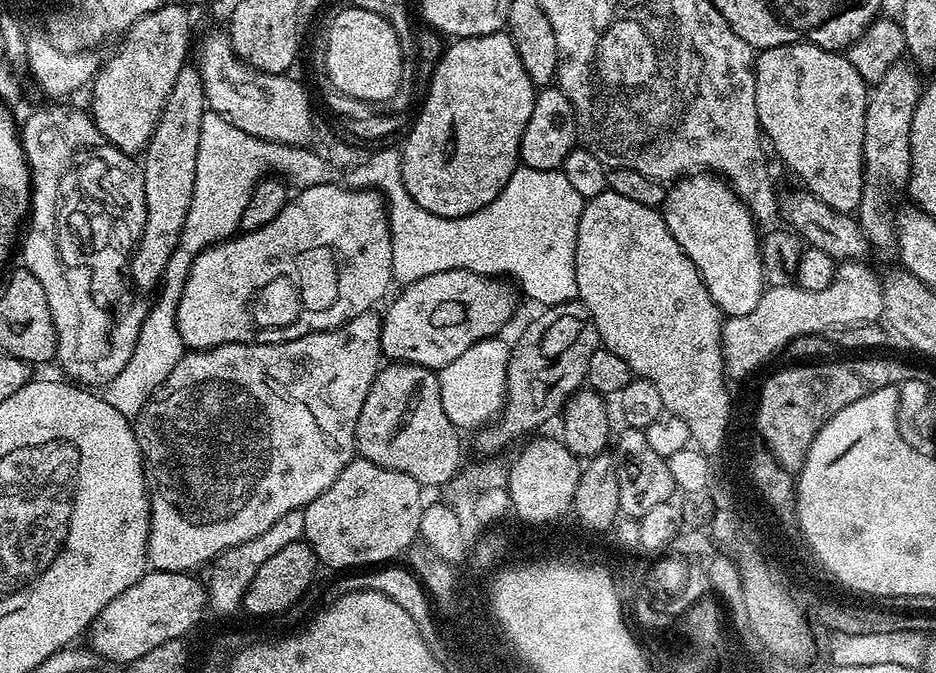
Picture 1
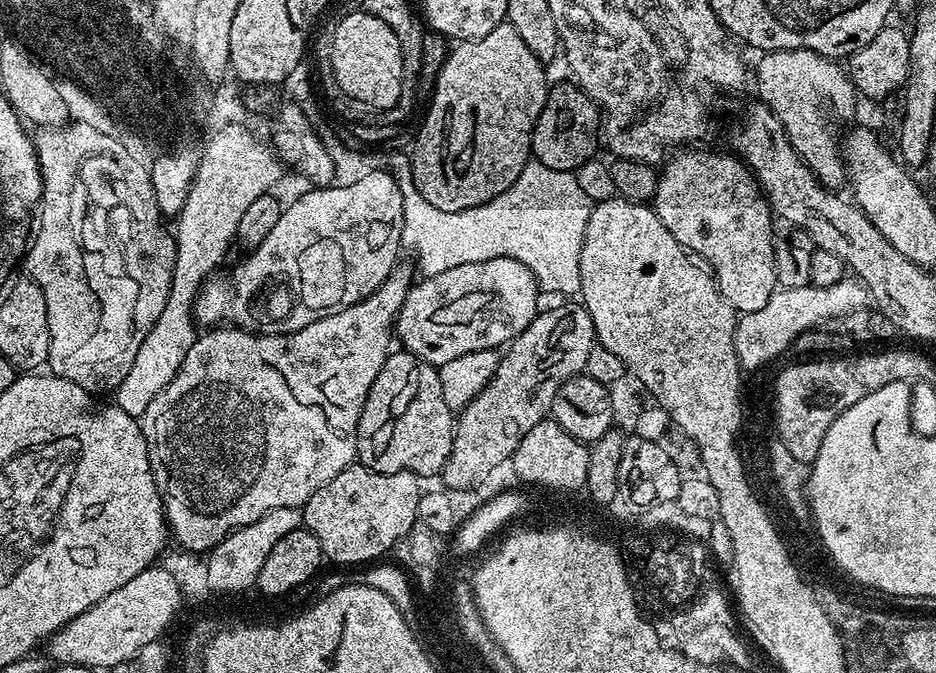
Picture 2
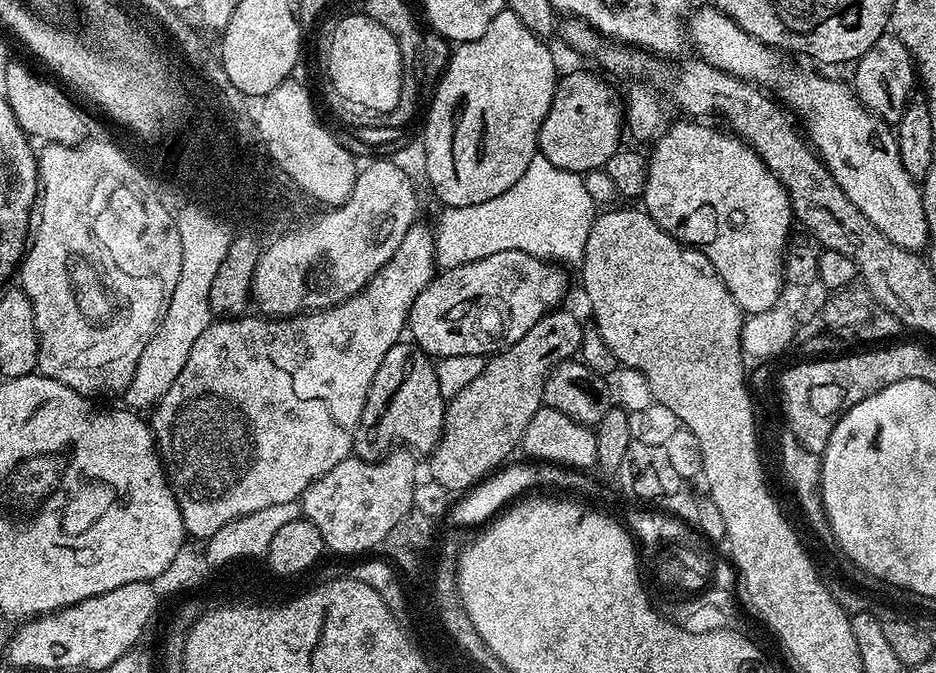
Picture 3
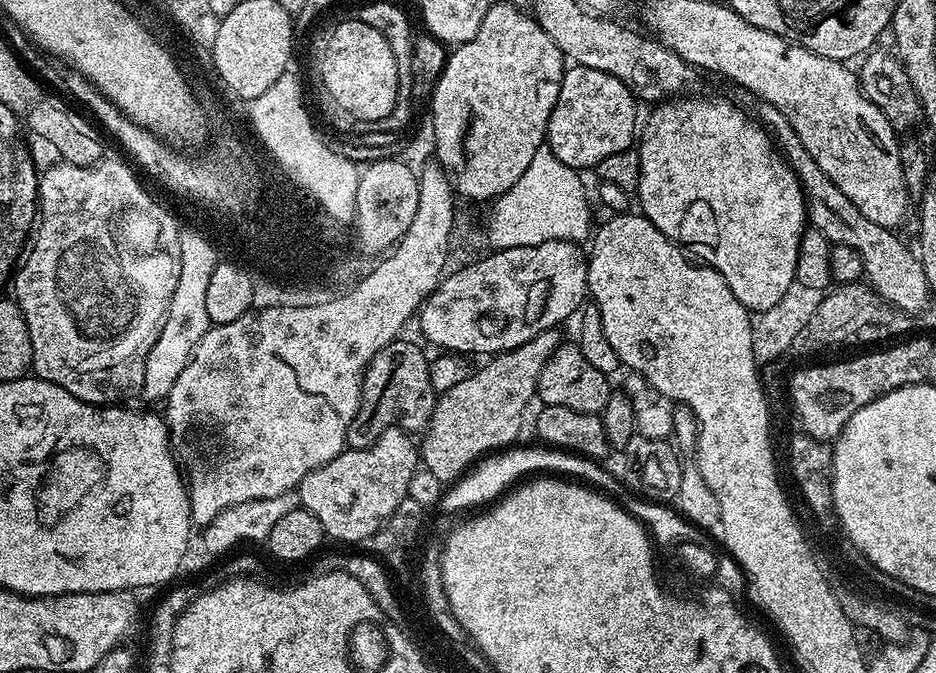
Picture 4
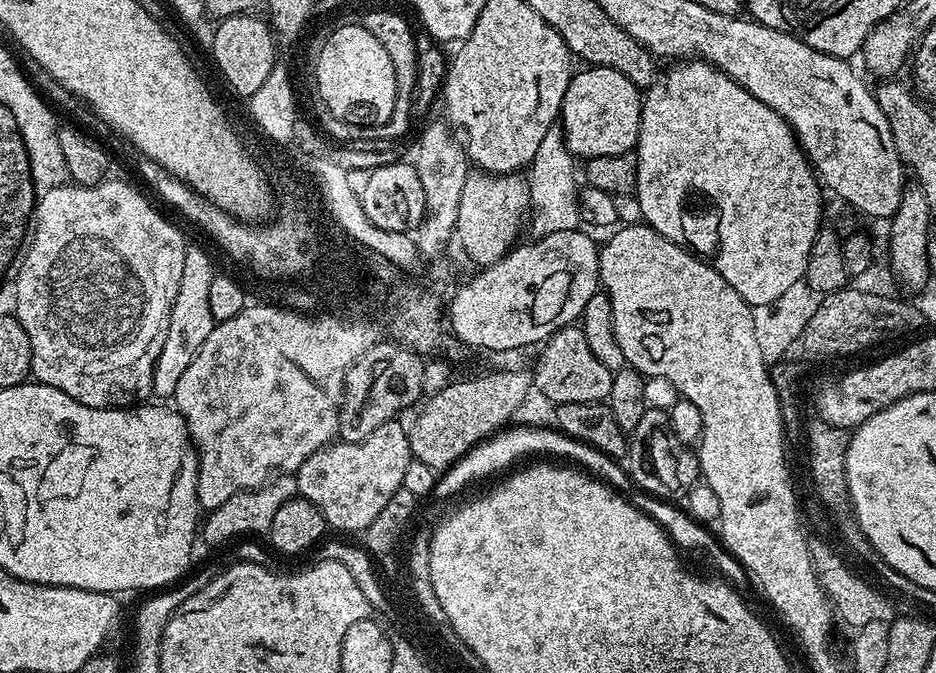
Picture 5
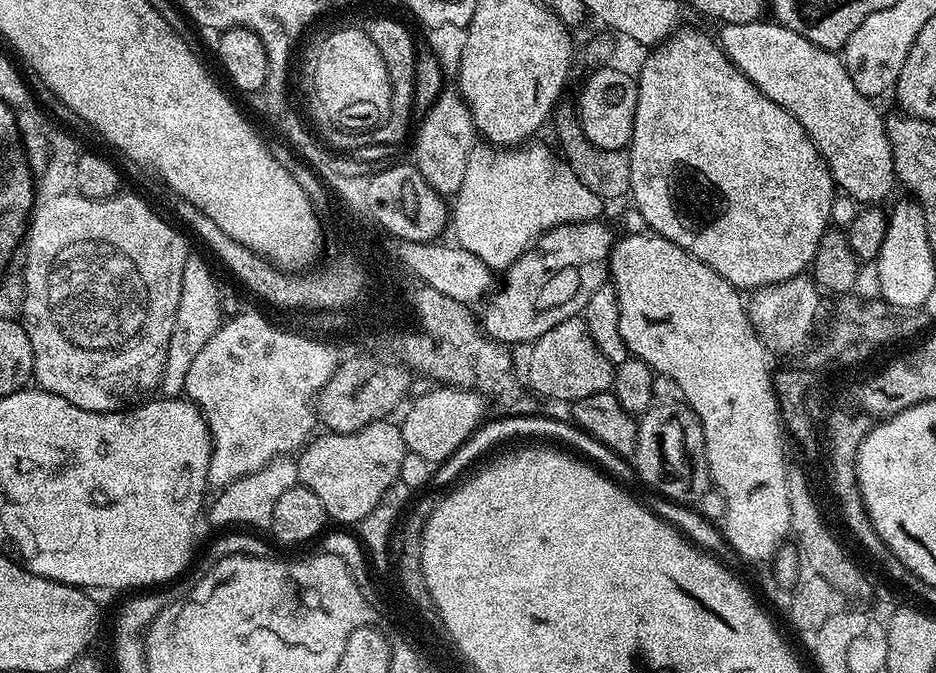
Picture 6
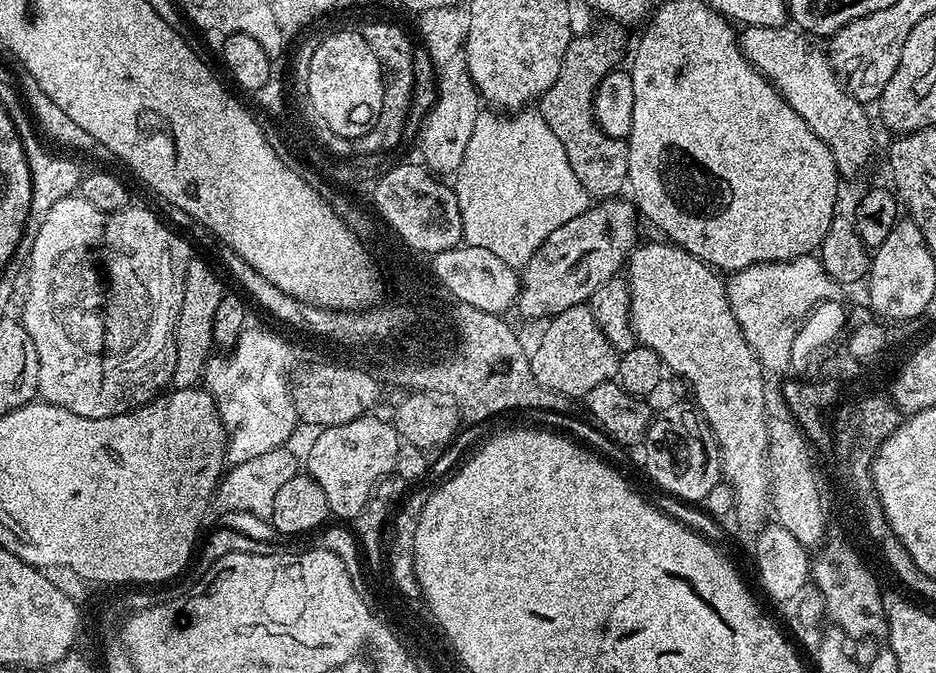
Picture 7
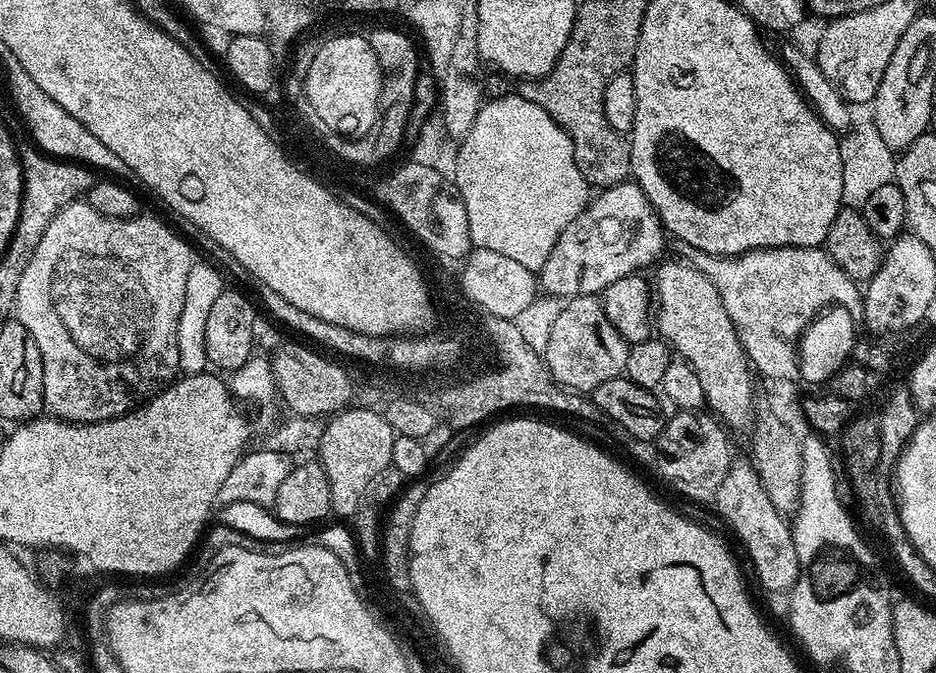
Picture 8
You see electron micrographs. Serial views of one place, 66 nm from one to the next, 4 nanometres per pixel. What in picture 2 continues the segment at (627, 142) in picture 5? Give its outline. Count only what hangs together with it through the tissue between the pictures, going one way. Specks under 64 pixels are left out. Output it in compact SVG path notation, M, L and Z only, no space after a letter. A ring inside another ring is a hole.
M575 82L567 83L553 83L548 89L546 106L542 106L542 114L538 114L538 122L534 122L532 156L535 163L550 166L550 170L575 173L576 169L582 166L583 163L597 155L596 144L598 148L602 140L602 113L595 102L580 89L579 84Z

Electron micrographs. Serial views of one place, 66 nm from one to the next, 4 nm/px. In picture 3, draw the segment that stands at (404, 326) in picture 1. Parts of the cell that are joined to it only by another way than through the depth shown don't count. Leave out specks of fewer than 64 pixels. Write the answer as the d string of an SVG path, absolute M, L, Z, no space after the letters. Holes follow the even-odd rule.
M502 250L502 254L490 254L490 258L478 258L474 262L466 262L457 268L443 269L418 294L414 306L408 315L407 331L412 332L411 339L423 352L433 358L453 356L454 354L474 354L485 358L504 351L514 342L518 342L549 312L564 296L568 288L568 276L563 267L555 263L539 260L522 250Z

